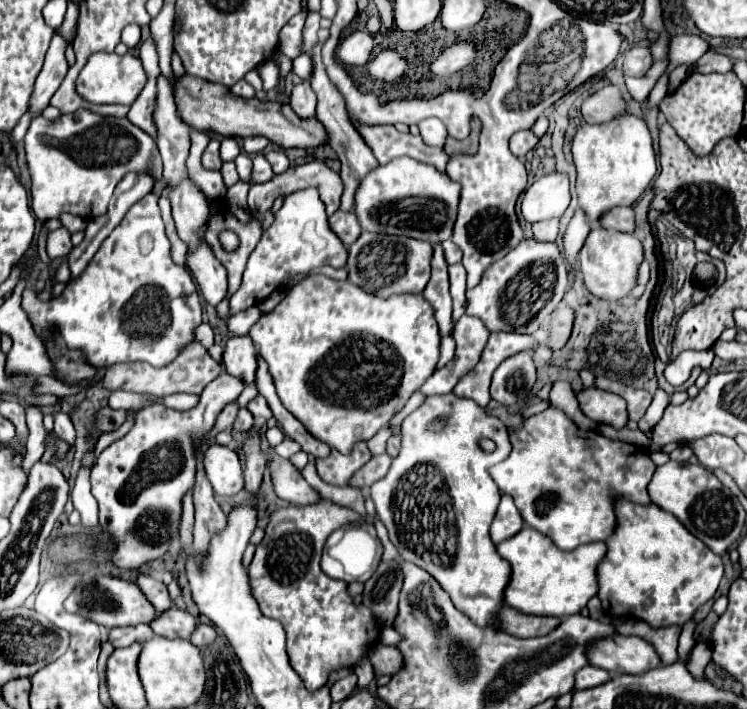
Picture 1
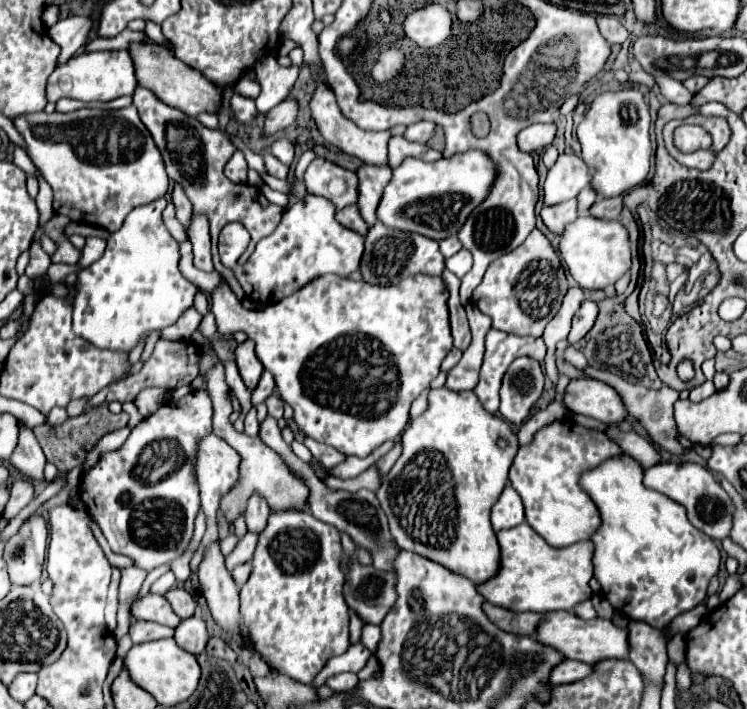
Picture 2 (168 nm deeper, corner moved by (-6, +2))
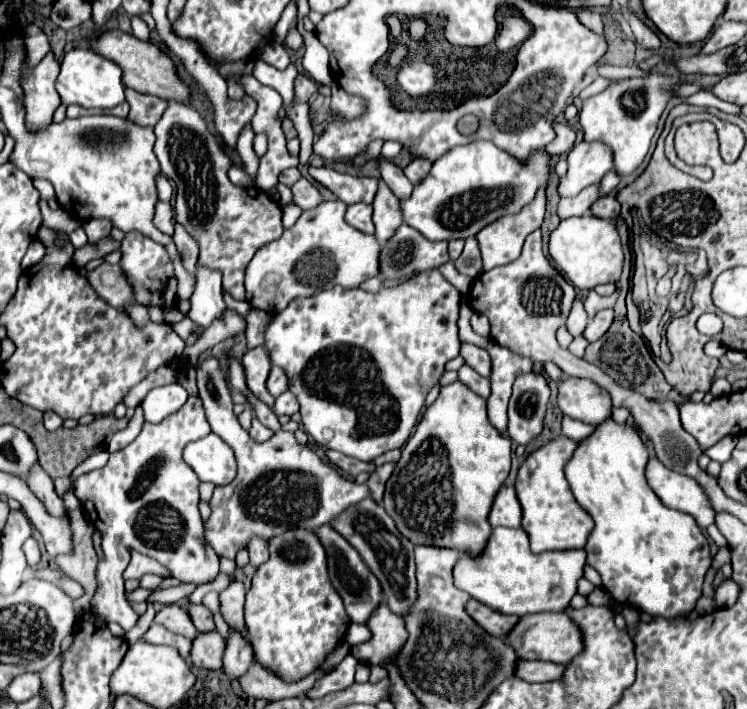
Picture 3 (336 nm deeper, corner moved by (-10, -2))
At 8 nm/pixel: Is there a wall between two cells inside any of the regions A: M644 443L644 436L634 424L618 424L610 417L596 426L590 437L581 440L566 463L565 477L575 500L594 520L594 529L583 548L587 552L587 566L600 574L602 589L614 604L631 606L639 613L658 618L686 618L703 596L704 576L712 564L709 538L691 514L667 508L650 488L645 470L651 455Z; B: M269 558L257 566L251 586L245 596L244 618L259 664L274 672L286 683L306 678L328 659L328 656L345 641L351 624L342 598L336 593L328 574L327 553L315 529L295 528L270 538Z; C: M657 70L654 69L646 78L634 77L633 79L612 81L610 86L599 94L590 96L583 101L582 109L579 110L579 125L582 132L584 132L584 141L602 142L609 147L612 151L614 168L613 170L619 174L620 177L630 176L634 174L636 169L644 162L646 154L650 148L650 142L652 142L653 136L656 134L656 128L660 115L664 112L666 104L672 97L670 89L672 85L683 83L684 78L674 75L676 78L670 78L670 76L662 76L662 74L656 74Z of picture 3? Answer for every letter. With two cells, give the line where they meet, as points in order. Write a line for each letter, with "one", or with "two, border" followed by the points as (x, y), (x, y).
A: one
B: one
C: one

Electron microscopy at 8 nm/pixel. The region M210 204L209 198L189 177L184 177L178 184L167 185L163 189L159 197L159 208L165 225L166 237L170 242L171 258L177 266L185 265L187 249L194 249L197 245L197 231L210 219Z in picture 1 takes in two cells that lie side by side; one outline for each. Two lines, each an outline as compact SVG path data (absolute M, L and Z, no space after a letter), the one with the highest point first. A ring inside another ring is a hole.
M184 177L176 185L165 186L161 196L170 201L179 238L189 249L194 249L197 245L197 231L210 219L209 198L189 177Z
M160 196L159 208L165 225L166 237L170 242L171 258L177 266L185 265L185 253L189 247L178 236L171 213L170 201L164 196Z

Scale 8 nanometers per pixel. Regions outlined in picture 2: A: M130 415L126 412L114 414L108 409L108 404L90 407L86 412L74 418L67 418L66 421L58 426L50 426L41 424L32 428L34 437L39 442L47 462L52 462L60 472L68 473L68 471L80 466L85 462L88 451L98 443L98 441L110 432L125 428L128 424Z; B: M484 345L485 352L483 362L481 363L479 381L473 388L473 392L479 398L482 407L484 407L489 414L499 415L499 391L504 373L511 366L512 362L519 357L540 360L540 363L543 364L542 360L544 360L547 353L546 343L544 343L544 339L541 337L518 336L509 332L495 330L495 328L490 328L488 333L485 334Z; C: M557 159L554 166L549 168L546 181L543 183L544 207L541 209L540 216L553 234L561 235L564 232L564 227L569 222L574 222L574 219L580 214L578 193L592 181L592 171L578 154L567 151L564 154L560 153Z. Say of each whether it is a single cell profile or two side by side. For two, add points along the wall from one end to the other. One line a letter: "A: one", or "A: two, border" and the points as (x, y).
A: one
B: one
C: two, border (576, 198), (571, 197), (558, 203), (544, 205)

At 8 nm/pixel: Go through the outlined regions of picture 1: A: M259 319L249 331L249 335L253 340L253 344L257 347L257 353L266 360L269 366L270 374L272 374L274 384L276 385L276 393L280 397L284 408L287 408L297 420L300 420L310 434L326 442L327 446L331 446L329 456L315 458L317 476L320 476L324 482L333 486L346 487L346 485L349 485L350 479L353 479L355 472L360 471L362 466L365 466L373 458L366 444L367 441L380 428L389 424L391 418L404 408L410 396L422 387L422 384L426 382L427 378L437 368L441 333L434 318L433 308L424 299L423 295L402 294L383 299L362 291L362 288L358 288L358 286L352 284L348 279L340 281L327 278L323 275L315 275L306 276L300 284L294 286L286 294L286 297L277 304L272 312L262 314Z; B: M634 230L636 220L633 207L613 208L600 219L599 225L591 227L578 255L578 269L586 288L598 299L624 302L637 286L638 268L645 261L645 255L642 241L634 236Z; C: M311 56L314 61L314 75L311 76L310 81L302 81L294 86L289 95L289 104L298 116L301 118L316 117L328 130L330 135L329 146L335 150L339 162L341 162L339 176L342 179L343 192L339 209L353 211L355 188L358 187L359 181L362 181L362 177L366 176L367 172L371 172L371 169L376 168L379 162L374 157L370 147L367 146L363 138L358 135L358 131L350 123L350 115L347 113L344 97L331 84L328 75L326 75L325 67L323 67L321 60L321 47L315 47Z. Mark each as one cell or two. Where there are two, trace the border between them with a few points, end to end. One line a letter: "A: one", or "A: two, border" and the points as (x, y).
A: two, border (366, 441), (359, 440), (349, 452), (342, 452), (335, 447), (331, 448)
B: two, border (599, 225), (610, 230), (633, 233)
C: two, border (310, 81), (316, 97), (315, 116)

